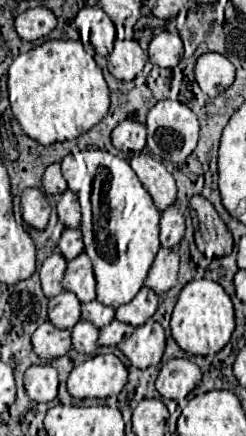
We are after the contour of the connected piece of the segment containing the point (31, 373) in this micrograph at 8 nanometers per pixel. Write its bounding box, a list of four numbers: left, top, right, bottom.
[24,365,58,403]

